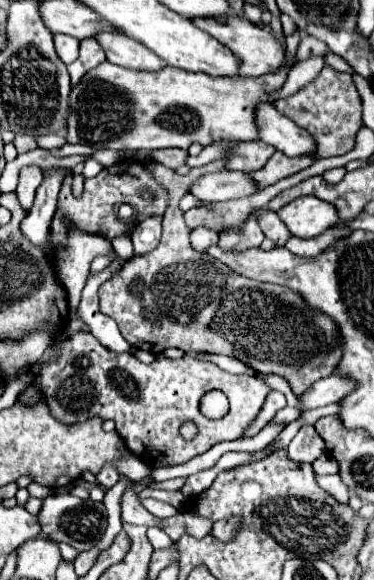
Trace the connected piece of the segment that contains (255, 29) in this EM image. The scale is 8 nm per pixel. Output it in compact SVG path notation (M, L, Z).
M195 17L191 19L195 27L207 31L209 35L213 35L219 43L223 43L225 47L229 47L237 59L239 59L239 75L241 77L259 77L259 75L265 75L265 73L271 73L275 71L279 65L285 63L285 51L281 47L281 43L265 29L261 29L259 25L251 23L249 19L245 17L223 17L223 19L217 19L217 17Z

